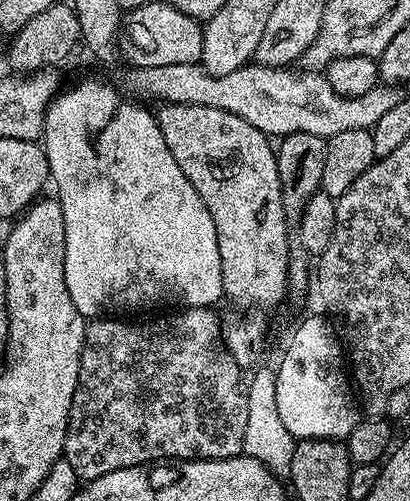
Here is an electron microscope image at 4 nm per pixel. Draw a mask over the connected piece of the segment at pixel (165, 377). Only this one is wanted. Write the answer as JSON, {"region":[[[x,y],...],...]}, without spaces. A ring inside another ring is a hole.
{"region":[[[185,307],[168,313],[165,319],[152,319],[149,323],[119,323],[116,317],[100,317],[87,324],[84,333],[84,352],[80,362],[80,376],[68,418],[68,432],[62,458],[70,461],[77,480],[91,481],[106,473],[127,467],[142,467],[157,461],[187,461],[189,459],[233,459],[244,449],[246,437],[246,401],[248,393],[245,380],[240,380],[240,365],[221,347],[222,327],[216,320],[215,310],[207,307]]]}

